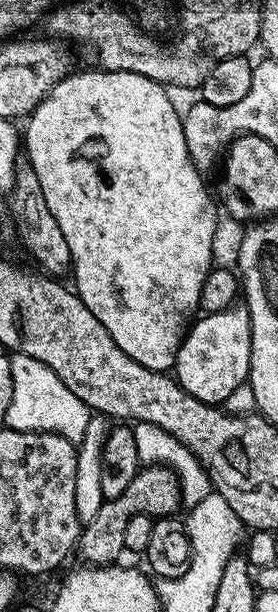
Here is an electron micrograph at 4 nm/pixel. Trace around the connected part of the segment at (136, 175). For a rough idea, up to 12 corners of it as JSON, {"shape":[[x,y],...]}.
{"shape":[[76,70],[25,159],[75,294],[167,373],[215,207],[168,88]]}

